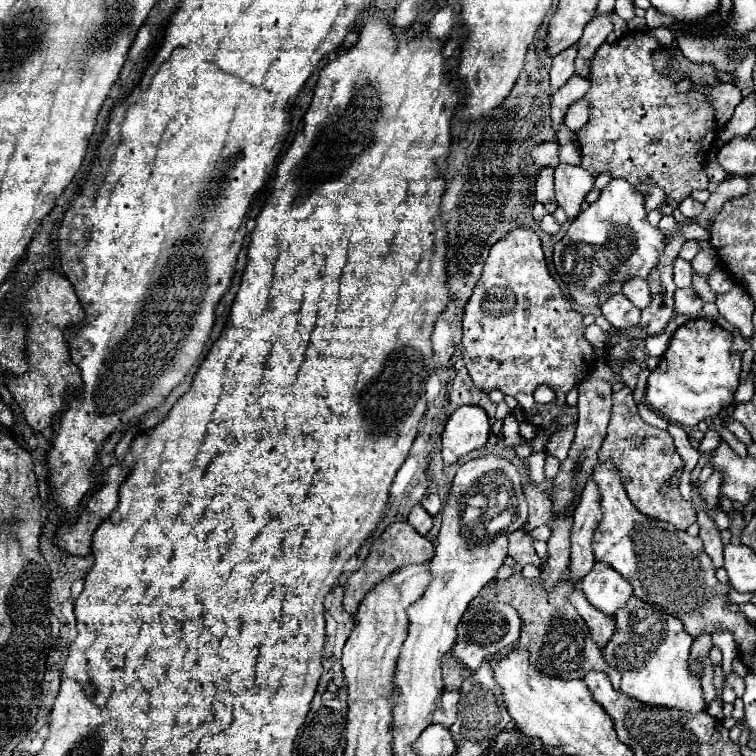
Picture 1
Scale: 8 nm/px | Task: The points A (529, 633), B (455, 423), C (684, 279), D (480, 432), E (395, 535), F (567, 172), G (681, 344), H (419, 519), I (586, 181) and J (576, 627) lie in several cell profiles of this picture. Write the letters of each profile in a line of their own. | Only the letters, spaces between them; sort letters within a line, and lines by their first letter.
A J
B D
C
E
F I
G
H

